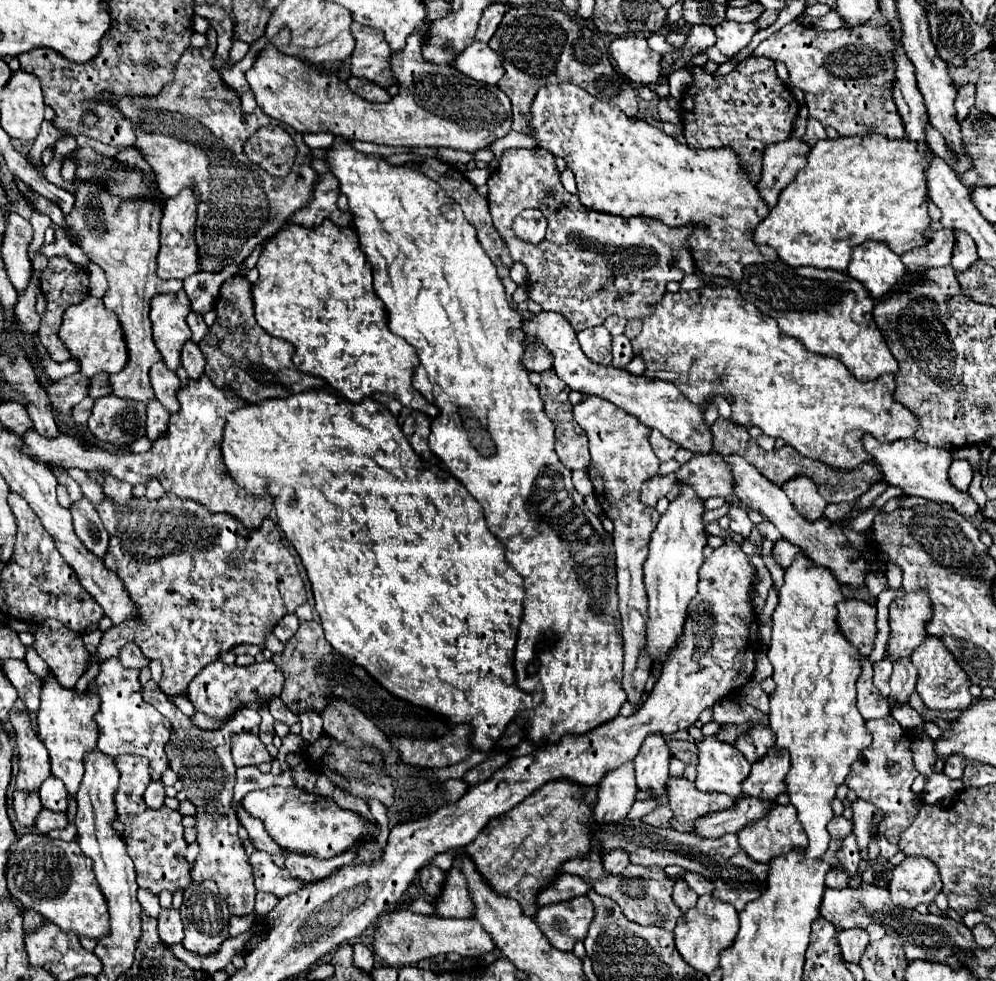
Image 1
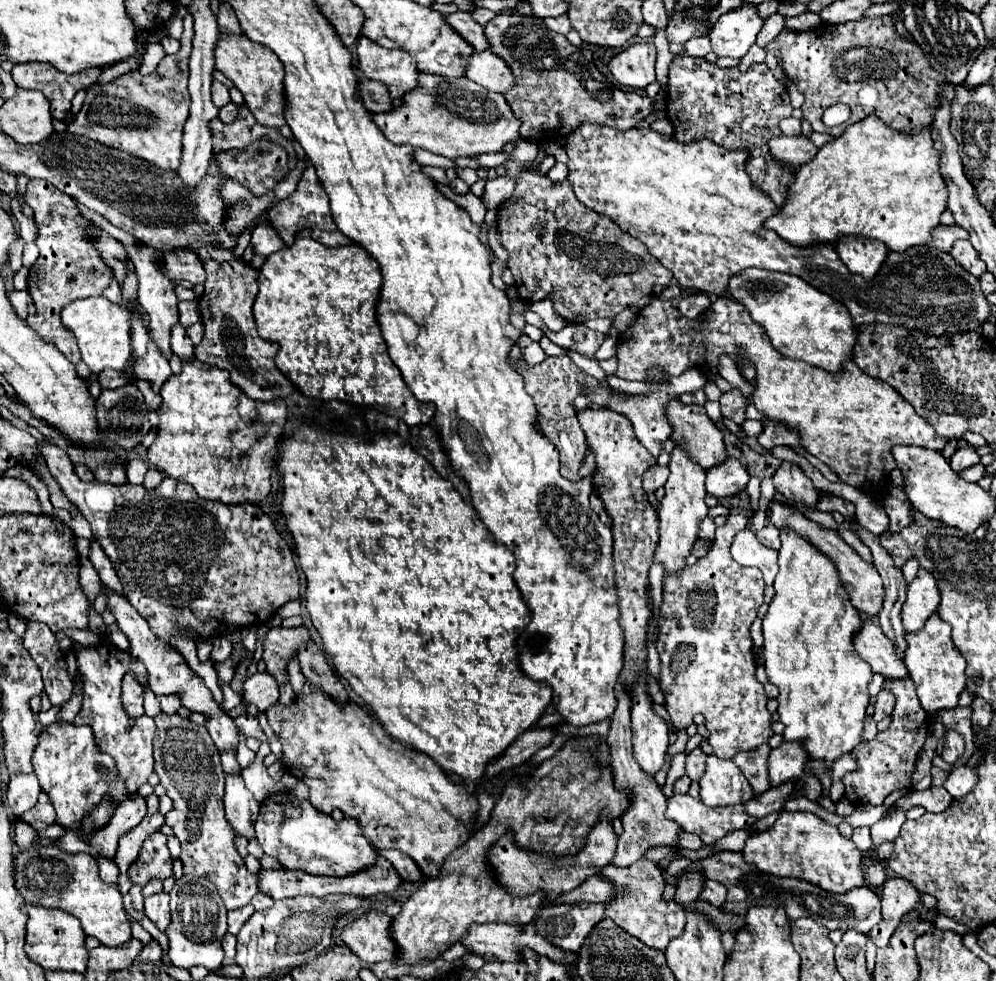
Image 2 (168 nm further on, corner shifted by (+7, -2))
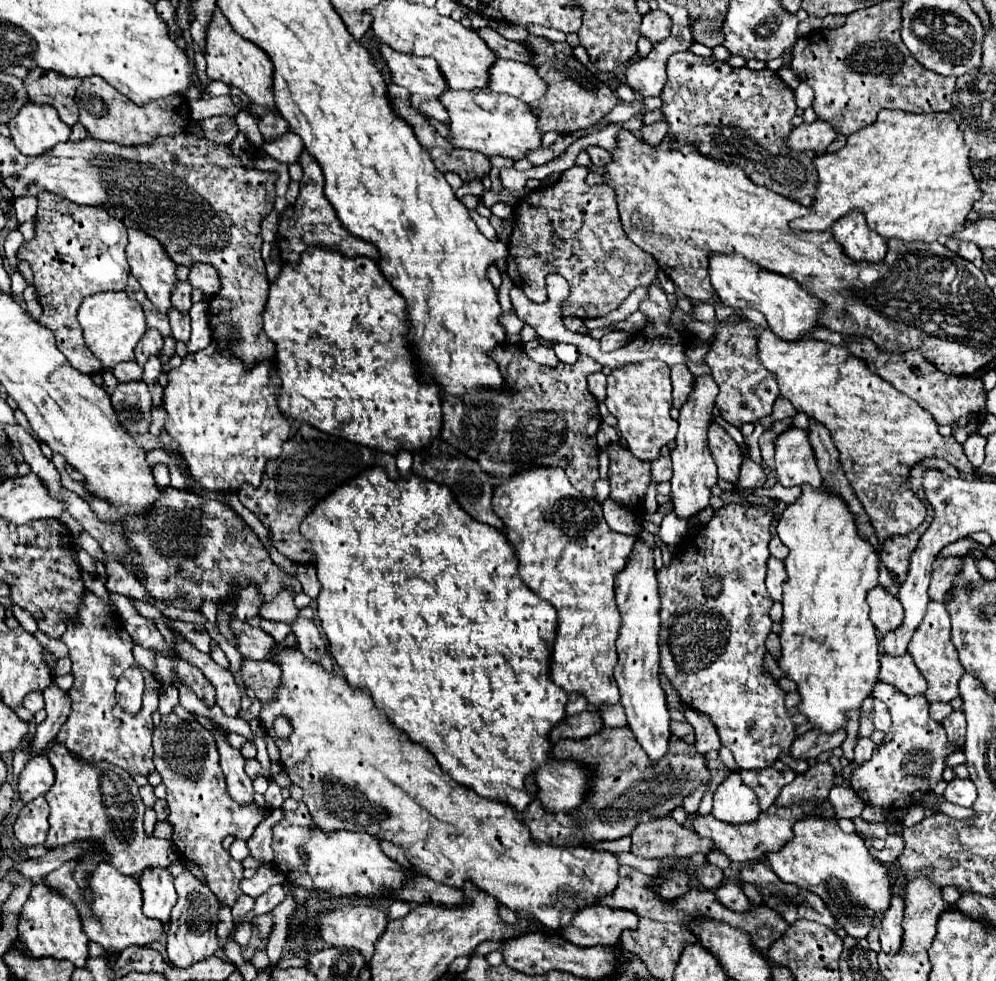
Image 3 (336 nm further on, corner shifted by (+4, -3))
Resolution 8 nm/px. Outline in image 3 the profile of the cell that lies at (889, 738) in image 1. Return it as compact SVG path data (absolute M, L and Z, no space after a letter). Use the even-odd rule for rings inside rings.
M883 682L875 684L871 696L887 704L893 722L883 742L875 746L871 760L853 772L851 788L865 804L883 806L887 810L907 810L915 804L921 804L923 796L933 792L935 784L943 780L947 756L959 752L961 746L951 744L943 726L929 716L929 702L925 700L925 696L907 698L905 694Z

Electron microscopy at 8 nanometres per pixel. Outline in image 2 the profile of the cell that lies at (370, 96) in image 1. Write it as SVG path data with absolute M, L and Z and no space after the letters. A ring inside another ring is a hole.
M378 81L358 83L358 95L362 99L362 105L370 113L384 113L384 111L392 109L392 99L388 95L388 89Z

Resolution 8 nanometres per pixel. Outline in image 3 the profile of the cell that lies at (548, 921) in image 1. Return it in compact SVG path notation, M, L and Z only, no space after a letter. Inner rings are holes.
M603 904L585 906L579 910L571 926L563 928L561 934L575 946L613 946L619 944L623 930L637 930L639 916L631 910L611 908Z

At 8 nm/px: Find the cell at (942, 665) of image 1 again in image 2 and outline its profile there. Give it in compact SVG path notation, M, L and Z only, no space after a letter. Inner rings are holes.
M936 613L926 621L924 629L918 633L906 635L908 647L904 653L904 663L910 679L916 685L916 693L920 705L926 713L936 713L940 709L954 709L958 705L958 697L966 687L966 661L956 651L950 639L950 625L944 623Z

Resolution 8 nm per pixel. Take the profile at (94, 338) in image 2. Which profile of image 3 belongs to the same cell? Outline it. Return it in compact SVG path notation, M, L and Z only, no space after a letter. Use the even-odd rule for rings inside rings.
M101 292L85 298L79 308L79 322L83 326L87 348L103 362L103 368L107 370L115 368L119 362L135 360L133 350L147 330L141 304L131 300L125 292Z

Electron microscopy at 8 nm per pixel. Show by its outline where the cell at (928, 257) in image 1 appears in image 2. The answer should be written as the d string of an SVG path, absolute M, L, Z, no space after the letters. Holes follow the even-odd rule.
M938 225L936 229L932 229L932 239L934 239L934 249L950 251L954 241L968 239L968 233L958 225Z

